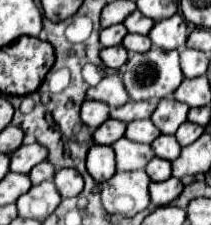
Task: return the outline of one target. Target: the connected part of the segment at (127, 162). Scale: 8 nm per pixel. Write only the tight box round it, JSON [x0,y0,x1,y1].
[113,139,155,171]

